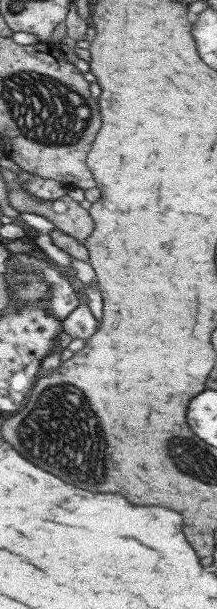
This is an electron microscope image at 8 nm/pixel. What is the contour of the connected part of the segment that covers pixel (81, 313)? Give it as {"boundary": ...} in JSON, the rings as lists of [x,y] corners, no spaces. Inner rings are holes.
{"boundary":[[[86,290],[74,292],[74,294],[79,301],[78,308],[63,321],[64,331],[71,336],[72,340],[84,340],[84,338],[90,338],[96,332],[98,320],[92,314]]]}

